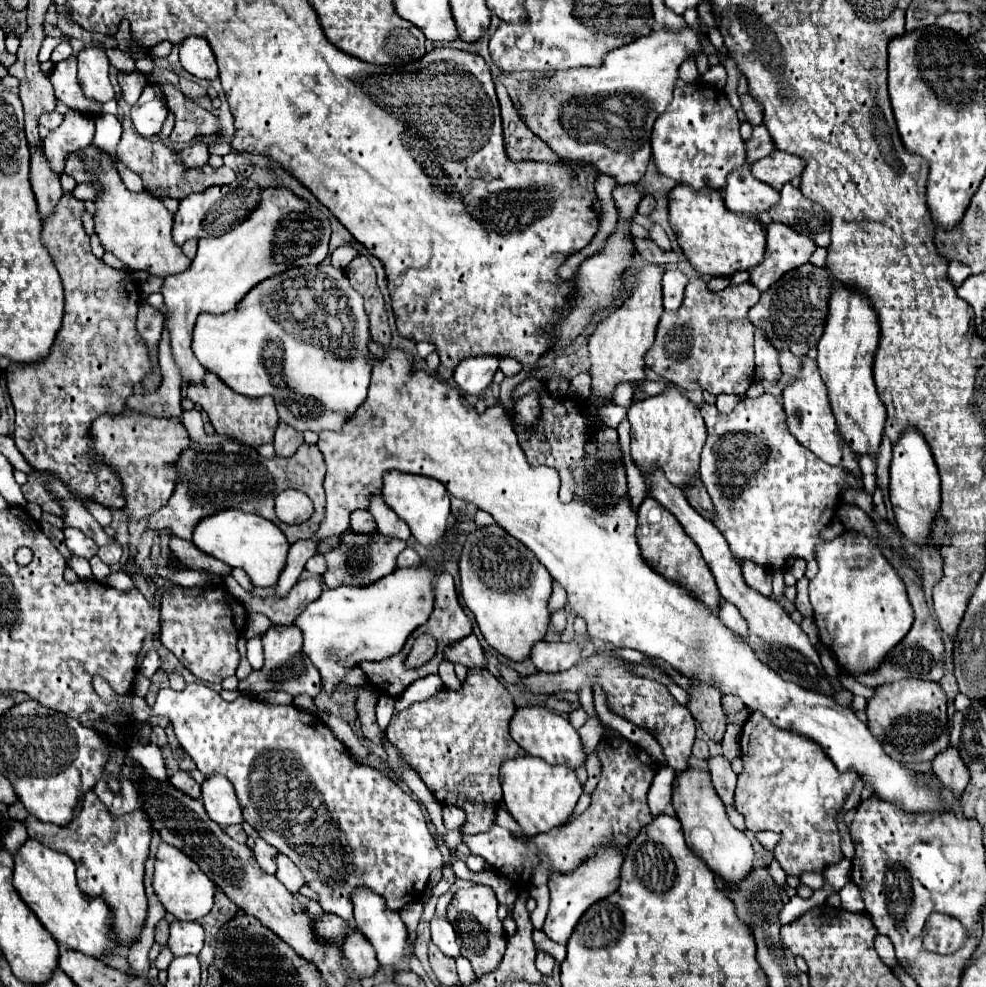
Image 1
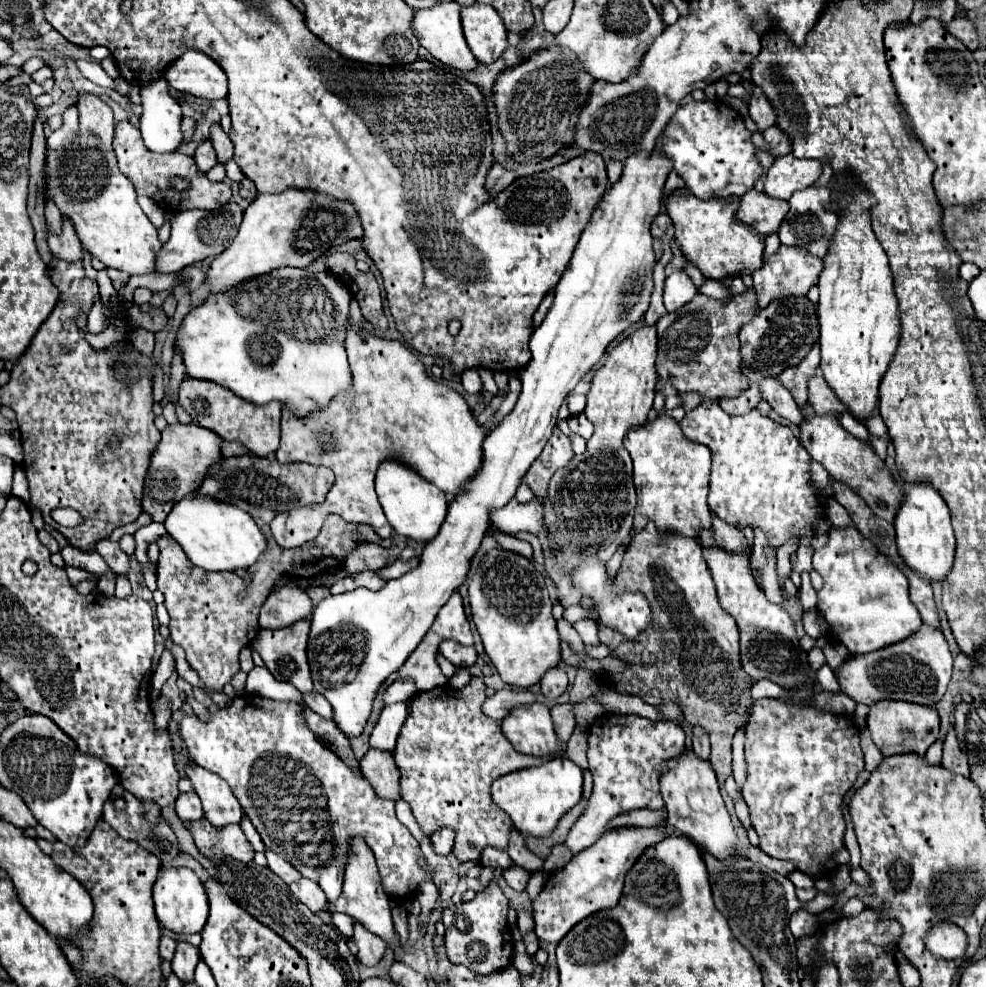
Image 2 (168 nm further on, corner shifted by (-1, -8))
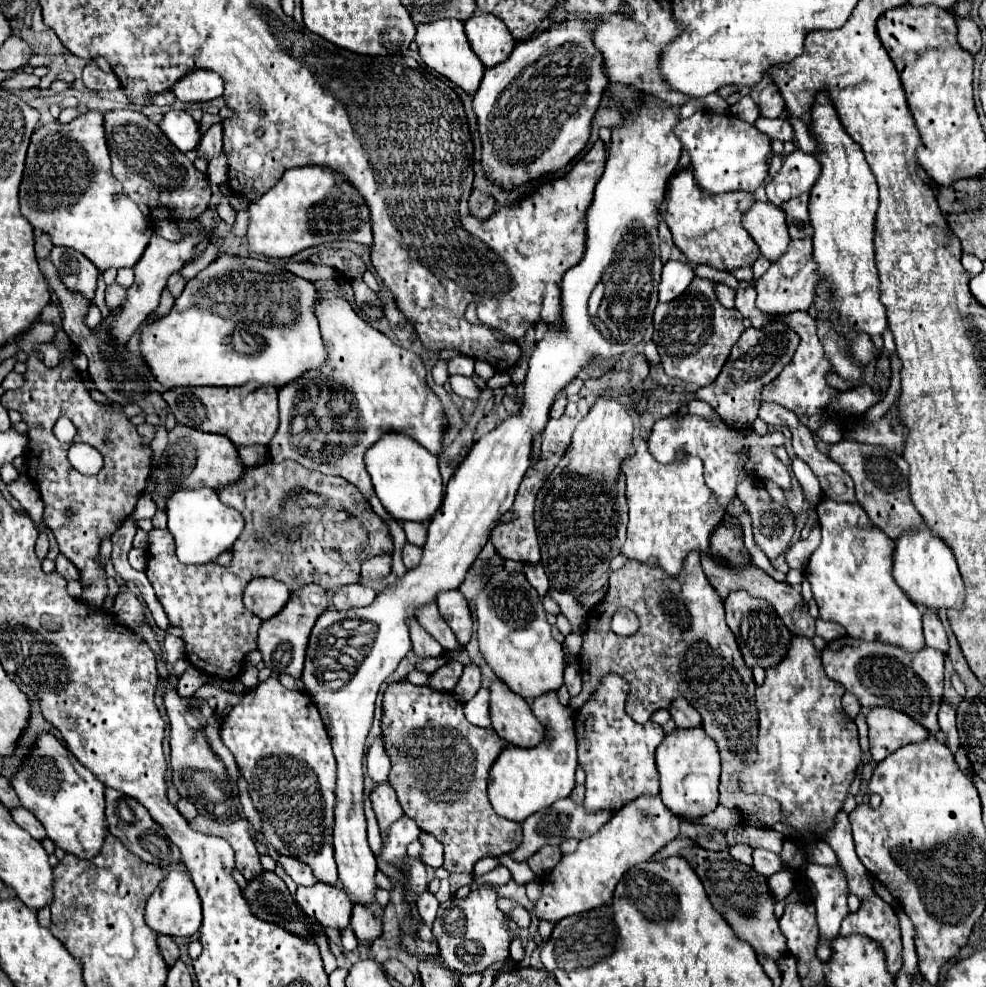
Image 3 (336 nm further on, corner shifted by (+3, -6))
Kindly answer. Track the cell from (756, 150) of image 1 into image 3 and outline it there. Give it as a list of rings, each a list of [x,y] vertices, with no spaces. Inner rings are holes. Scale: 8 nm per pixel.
[[[758,117],[758,121],[754,125],[758,131],[766,133],[772,139],[780,139],[780,141],[792,141],[794,139],[794,129],[786,117],[776,117],[776,119]]]

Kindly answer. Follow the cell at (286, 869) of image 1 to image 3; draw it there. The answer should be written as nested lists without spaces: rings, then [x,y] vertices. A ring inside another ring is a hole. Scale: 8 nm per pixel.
[[[316,883],[314,887],[298,887],[296,899],[302,911],[320,925],[338,931],[342,927],[350,927],[354,903],[340,887],[326,883]]]

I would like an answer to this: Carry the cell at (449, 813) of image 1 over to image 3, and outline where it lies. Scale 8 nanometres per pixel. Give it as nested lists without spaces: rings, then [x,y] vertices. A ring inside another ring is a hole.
[[[420,833],[418,839],[420,839],[420,843],[422,843],[420,859],[422,859],[426,865],[434,867],[434,869],[442,867],[442,863],[444,863],[444,847],[442,847],[442,843],[438,843],[430,833]]]

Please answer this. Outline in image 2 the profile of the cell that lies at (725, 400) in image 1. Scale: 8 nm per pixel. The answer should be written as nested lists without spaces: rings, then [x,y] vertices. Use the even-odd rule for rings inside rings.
[[[782,297],[772,301],[766,309],[760,309],[758,315],[740,329],[742,345],[742,367],[750,379],[750,387],[738,399],[722,399],[720,407],[728,415],[744,415],[756,407],[762,399],[758,393],[758,381],[768,375],[778,375],[788,367],[798,365],[818,341],[818,313],[816,305],[808,297]]]

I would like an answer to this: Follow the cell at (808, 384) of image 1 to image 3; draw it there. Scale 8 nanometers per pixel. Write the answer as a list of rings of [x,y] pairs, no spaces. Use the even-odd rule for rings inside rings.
[[[840,441],[834,445],[828,445],[830,459],[838,463],[856,485],[856,497],[870,521],[882,529],[890,539],[898,539],[902,533],[912,533],[920,527],[922,517],[916,511],[912,499],[910,499],[910,487],[908,487],[908,463],[902,455],[876,445],[864,445],[858,441]]]

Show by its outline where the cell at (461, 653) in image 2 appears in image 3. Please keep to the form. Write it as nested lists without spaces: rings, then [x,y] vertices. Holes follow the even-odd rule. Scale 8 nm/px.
[[[434,601],[428,603],[428,605],[422,605],[420,609],[416,609],[416,619],[418,619],[418,623],[442,645],[444,651],[460,647],[460,643],[456,641],[452,629],[450,629],[450,627],[446,625],[446,621],[440,617],[438,607],[436,607]]]

